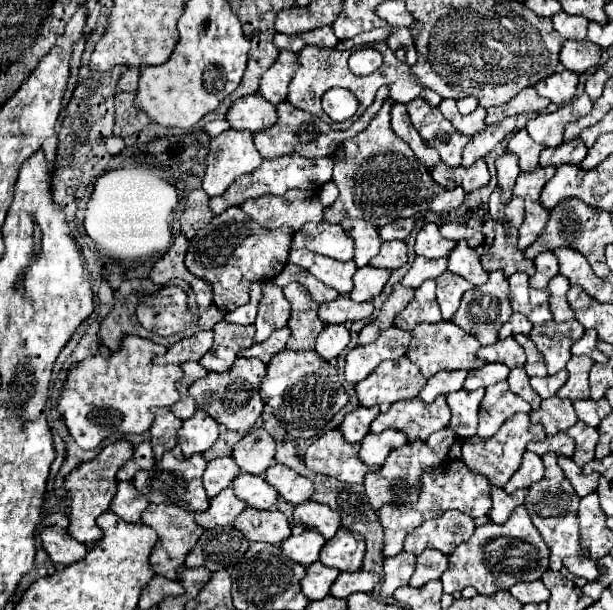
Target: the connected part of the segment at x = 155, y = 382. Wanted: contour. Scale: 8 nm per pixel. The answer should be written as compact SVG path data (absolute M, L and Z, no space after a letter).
M125 336L121 350L109 358L97 354L71 368L67 386L59 396L59 410L79 448L93 450L113 434L145 434L153 424L151 408L169 408L177 402L175 382L183 378L181 366L153 364L153 358L165 352L167 348L161 344L139 336Z

